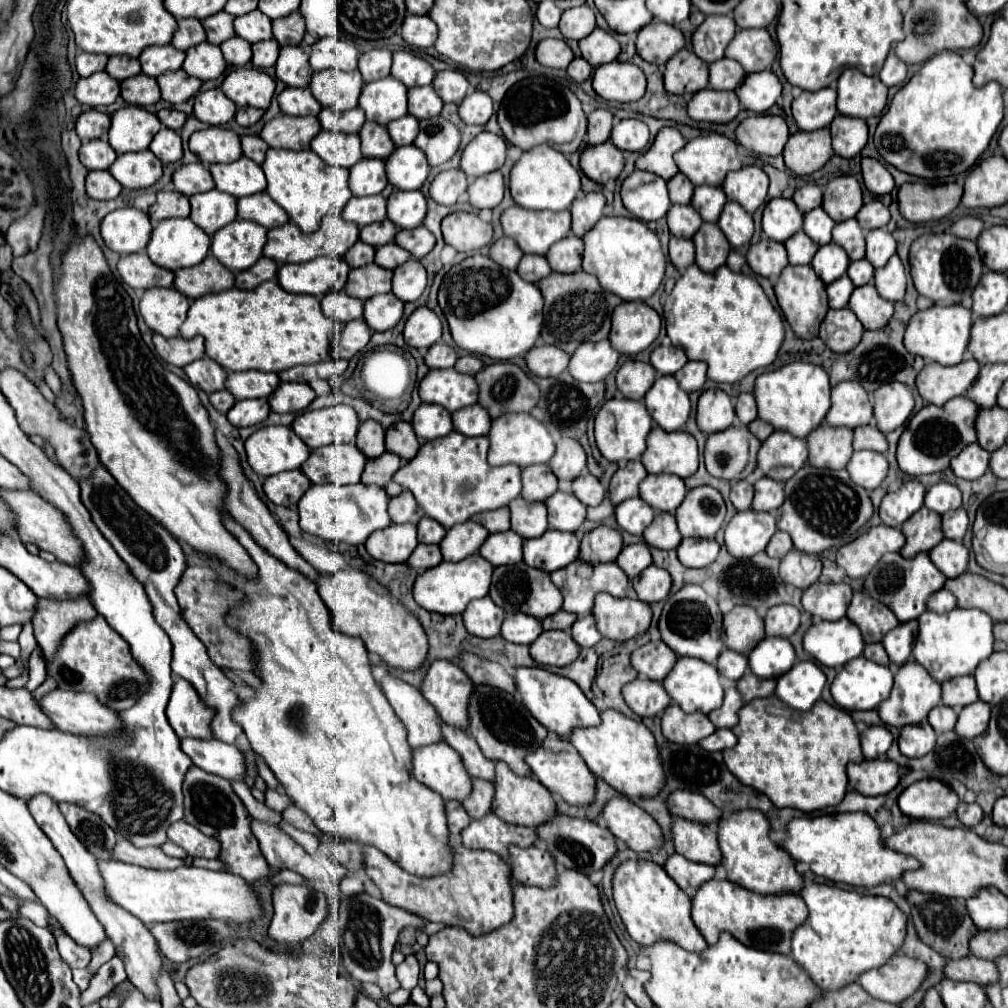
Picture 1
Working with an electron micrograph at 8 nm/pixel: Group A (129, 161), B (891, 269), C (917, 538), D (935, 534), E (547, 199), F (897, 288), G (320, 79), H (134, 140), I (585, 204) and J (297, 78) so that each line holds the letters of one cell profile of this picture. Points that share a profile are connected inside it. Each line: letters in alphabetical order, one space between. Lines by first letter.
A
B F
C D
E
G
H
I
J

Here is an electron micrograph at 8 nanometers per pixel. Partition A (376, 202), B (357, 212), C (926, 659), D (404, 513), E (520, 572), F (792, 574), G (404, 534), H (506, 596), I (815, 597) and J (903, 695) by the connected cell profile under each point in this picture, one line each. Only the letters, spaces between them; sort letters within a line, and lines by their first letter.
A B
C
D
E H
F
G
I
J

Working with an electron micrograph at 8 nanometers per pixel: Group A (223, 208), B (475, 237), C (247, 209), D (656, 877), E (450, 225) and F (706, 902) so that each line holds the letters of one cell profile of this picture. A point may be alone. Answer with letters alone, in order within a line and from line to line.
A
B E
C
D
F

